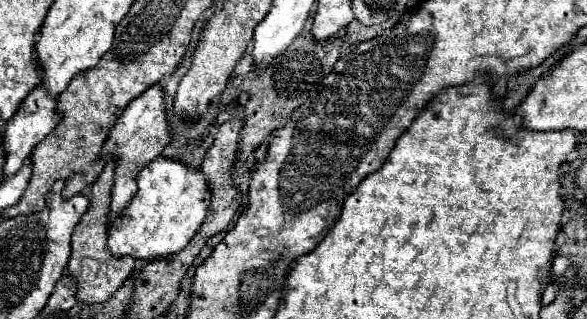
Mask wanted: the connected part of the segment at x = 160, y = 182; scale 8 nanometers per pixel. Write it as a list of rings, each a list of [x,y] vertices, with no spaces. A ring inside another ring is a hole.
[[[156,157],[138,175],[138,193],[122,209],[108,229],[108,247],[114,255],[132,255],[134,259],[152,261],[168,257],[188,245],[202,225],[212,193],[204,173],[198,167],[170,157]]]

